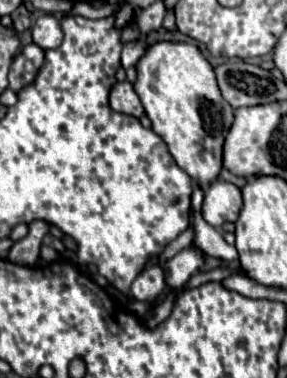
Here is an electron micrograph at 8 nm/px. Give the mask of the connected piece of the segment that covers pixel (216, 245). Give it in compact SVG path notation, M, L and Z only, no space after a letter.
M194 183L194 191L192 191L194 239L192 239L192 245L198 247L198 251L206 253L208 257L216 257L216 259L222 259L222 261L238 259L236 247L228 245L222 233L202 219L202 199L204 199L204 191Z

